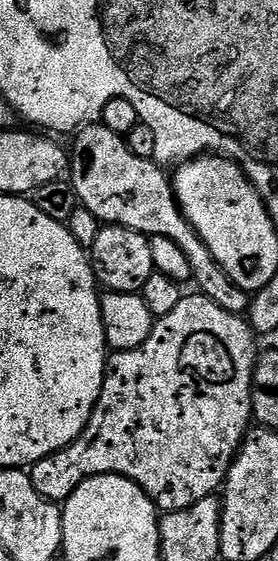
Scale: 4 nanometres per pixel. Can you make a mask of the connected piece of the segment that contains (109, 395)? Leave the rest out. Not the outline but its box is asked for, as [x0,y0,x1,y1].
[30,294,258,513]

